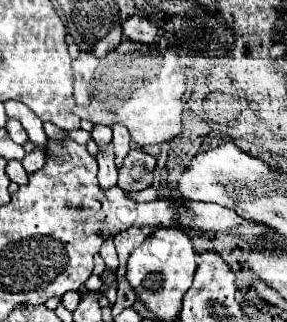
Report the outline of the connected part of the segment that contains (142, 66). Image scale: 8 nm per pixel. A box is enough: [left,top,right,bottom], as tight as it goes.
[75,39,185,147]

